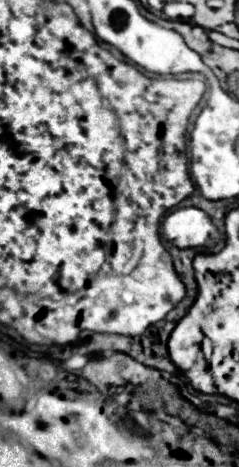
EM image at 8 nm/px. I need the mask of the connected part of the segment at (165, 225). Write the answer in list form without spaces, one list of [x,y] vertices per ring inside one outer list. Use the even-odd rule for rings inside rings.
[[[176,208],[162,222],[162,236],[178,248],[212,248],[220,232],[206,212],[198,208]]]

